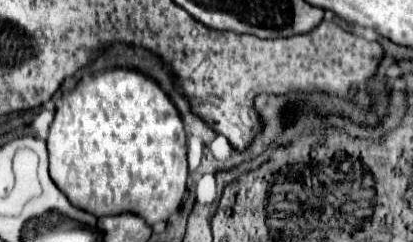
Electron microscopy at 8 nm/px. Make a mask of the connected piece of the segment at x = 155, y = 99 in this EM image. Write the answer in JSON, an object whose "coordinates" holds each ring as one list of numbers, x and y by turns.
{"coordinates":[[107,69,95,77,91,77,89,81,81,83,79,87,63,93,61,97,61,107,55,111,55,119,49,127,49,137,47,137,47,149,49,149,49,173,53,175,57,187,61,187,61,191,67,195,67,199,85,211,91,211,95,217,103,217,103,215,117,215,121,211,133,211,137,215,141,215,149,225,155,225,157,221,167,219,173,209,183,201,183,193,187,187,187,145,185,145,185,129,183,129,183,121,179,117,177,107,173,105,173,101,167,97,167,93,147,75,131,71,131,69]]}

